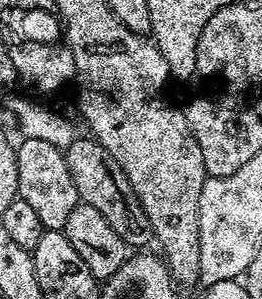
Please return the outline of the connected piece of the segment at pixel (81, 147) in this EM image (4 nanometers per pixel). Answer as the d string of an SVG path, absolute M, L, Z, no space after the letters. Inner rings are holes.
M79 136L75 142L65 149L67 163L69 164L69 176L73 176L73 185L77 188L80 202L89 204L109 220L113 232L125 240L128 247L143 248L148 241L152 241L153 235L149 216L145 216L145 208L137 200L137 192L133 192L133 184L129 184L129 176L112 158L107 157L105 148L94 137L85 138Z

